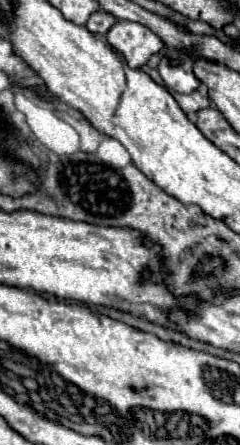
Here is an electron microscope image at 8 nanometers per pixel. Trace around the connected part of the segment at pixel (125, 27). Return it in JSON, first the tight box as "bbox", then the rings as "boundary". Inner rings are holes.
{"bbox":[106,20,162,68],"boundary":[[[118,20],[106,34],[108,44],[120,52],[130,68],[142,68],[152,54],[162,50],[162,40],[138,22]]]}

